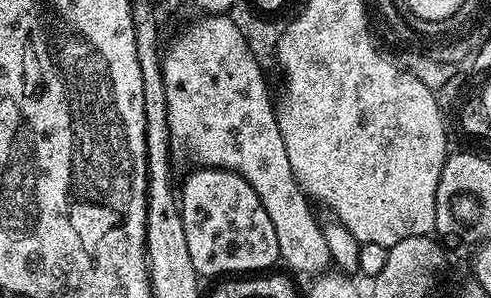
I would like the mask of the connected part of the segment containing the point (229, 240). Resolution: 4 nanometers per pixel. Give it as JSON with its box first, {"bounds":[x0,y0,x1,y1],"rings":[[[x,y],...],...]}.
{"bounds":[181,167,280,277],"rings":[[[199,167],[187,180],[181,183],[181,210],[183,212],[183,224],[185,225],[185,241],[189,244],[189,258],[193,261],[193,269],[197,269],[200,277],[207,275],[219,275],[215,277],[235,277],[240,273],[263,273],[274,263],[280,262],[279,246],[277,245],[277,229],[273,221],[269,221],[269,213],[265,209],[262,198],[251,188],[249,181],[245,181],[239,176],[238,171],[224,171],[221,167]]]}

